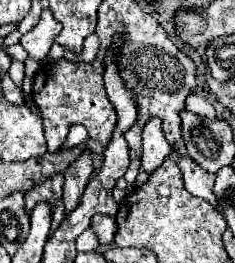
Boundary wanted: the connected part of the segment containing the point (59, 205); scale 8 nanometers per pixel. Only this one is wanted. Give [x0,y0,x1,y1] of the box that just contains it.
[25,175,65,233]

